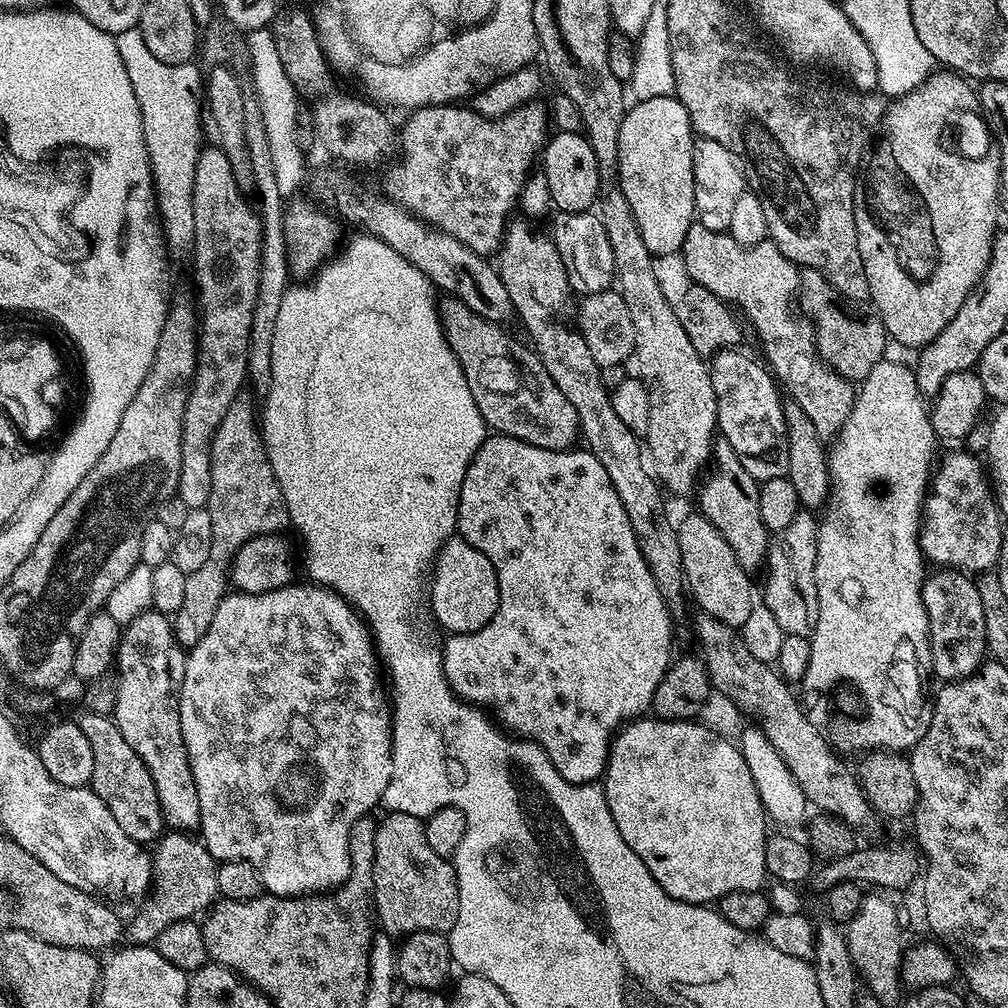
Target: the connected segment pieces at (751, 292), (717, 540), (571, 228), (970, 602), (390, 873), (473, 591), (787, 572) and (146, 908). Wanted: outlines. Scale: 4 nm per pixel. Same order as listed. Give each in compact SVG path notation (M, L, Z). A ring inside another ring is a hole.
M698 222L692 223L690 230L686 234L684 239L684 246L682 249L682 257L684 256L684 268L688 271L688 280L693 284L702 286L706 290L710 290L710 294L714 294L719 300L723 300L725 304L731 306L733 309L738 310L740 308L739 315L752 323L752 328L756 331L756 336L760 339L760 348L764 351L763 359L766 361L767 367L771 370L773 377L777 380L777 383L791 396L791 401L802 407L803 413L810 418L810 422L814 423L815 430L823 440L830 440L835 437L835 435L840 431L840 427L844 425L846 418L849 417L850 410L853 408L853 402L855 400L855 387L844 377L840 376L836 371L829 367L828 363L823 360L816 350L816 329L807 319L798 317L792 313L792 304L794 308L794 301L797 299L800 290L800 268L794 262L790 262L790 258L786 258L786 254L782 254L782 250L778 250L778 246L774 241L766 239L757 244L749 244L747 246L739 244L735 238L728 235L727 232L715 232L714 230L706 230L706 226L702 226Z
M703 514L688 516L681 524L675 525L678 546L682 554L682 566L687 591L696 599L701 613L718 618L718 622L726 622L726 626L740 630L749 617L754 599L752 584L741 568L726 538Z
M592 210L586 212L557 211L551 220L550 235L566 266L566 274L568 281L572 284L573 293L591 294L609 291L616 279L616 263L614 254L610 250L610 238L602 226L599 215Z
M941 569L925 579L922 590L929 636L929 659L933 675L951 682L971 676L987 655L985 615L975 581L959 569Z
M401 812L389 813L385 817L377 823L372 857L372 904L381 929L394 940L415 929L447 931L450 917L460 908L458 874L450 865L452 863L430 850L419 817Z
M454 534L440 548L432 568L432 579L428 592L429 607L435 623L443 631L446 629L451 635L468 635L485 628L497 613L500 601L497 570L463 536Z
M802 510L794 514L794 522L786 526L779 534L771 537L766 557L766 573L768 577L764 580L764 598L762 604L769 608L774 614L775 621L789 636L811 637L816 625L816 534L818 531L818 520L811 511Z
M168 830L159 837L152 856L152 887L136 917L126 924L126 940L132 946L155 945L158 934L179 920L190 920L207 913L220 896L218 890L218 862L210 854L203 839L191 840L191 835Z

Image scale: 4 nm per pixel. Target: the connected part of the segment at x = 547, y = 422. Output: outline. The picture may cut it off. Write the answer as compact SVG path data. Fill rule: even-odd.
M444 298L444 301L439 301L438 311L446 342L452 353L460 360L464 377L470 386L470 394L489 429L501 436L513 436L530 446L538 446L542 450L569 451L575 445L572 443L580 436L578 414L574 406L566 402L566 394L562 394L562 390L554 386L554 378L546 374L546 366L542 366L540 355L527 343L524 345L522 341L515 340L504 329L507 327L501 326L495 320L483 320L461 300Z

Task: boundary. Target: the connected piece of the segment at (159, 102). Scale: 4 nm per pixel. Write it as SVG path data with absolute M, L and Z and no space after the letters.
M139 27L125 32L115 33L118 54L122 54L122 66L126 66L126 74L130 74L130 82L134 86L134 94L138 98L138 106L142 114L144 127L144 148L148 152L149 166L152 168L152 187L156 194L156 206L160 218L160 226L164 229L165 241L173 253L187 253L192 247L194 238L194 174L196 163L200 157L202 141L200 141L200 114L202 118L202 97L206 92L206 76L195 68L195 63L167 64L158 62L150 50L146 50L146 42L142 38Z

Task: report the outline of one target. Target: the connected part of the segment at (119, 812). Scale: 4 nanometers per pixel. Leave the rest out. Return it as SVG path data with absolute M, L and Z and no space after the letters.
M87 710L82 714L81 717L77 717L76 723L82 734L86 735L94 755L94 770L89 780L92 791L106 803L127 837L143 844L153 843L163 833L166 825L150 772L126 742L126 738L122 737L122 732L118 730L113 717Z

